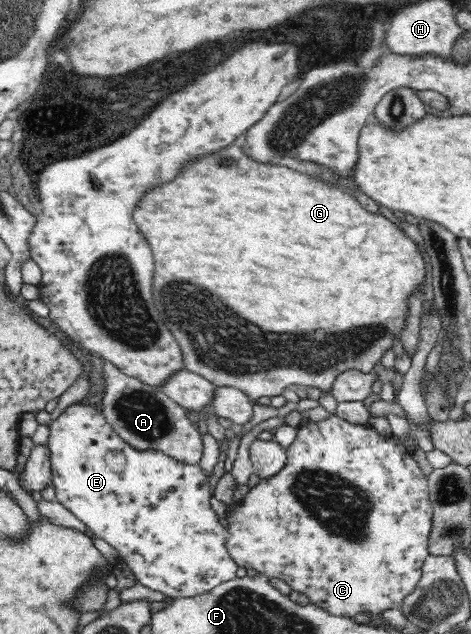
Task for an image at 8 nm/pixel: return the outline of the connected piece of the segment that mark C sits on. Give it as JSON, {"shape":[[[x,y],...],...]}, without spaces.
{"shape":[[[331,415],[328,420],[308,426],[301,424],[300,430],[293,443],[287,448],[286,466],[278,474],[270,478],[262,478],[258,485],[246,493],[240,504],[232,505],[228,520],[229,536],[227,549],[230,557],[234,558],[238,567],[244,567],[249,572],[265,572],[270,578],[283,580],[292,591],[306,593],[314,605],[329,610],[335,615],[356,616],[358,613],[372,613],[380,615],[389,608],[401,606],[406,598],[418,585],[422,578],[422,566],[428,553],[428,538],[433,524],[433,507],[429,499],[427,477],[419,464],[414,460],[412,450],[404,446],[397,439],[380,436],[378,432],[370,432],[362,426],[340,419],[338,415]]]}

